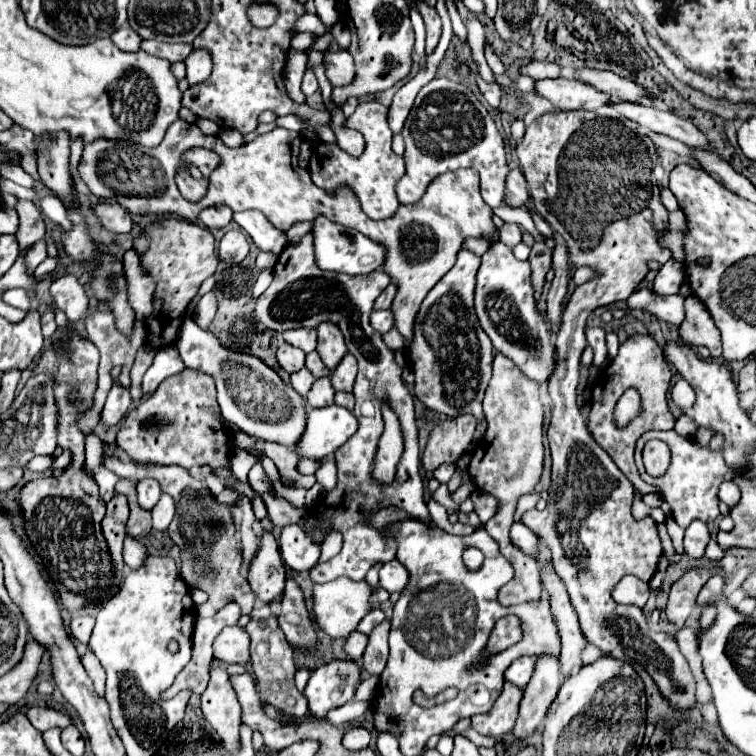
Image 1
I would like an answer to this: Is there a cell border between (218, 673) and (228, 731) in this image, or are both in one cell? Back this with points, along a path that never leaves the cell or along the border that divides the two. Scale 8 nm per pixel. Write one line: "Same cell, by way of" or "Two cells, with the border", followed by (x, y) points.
Same cell, by way of (220, 702)

